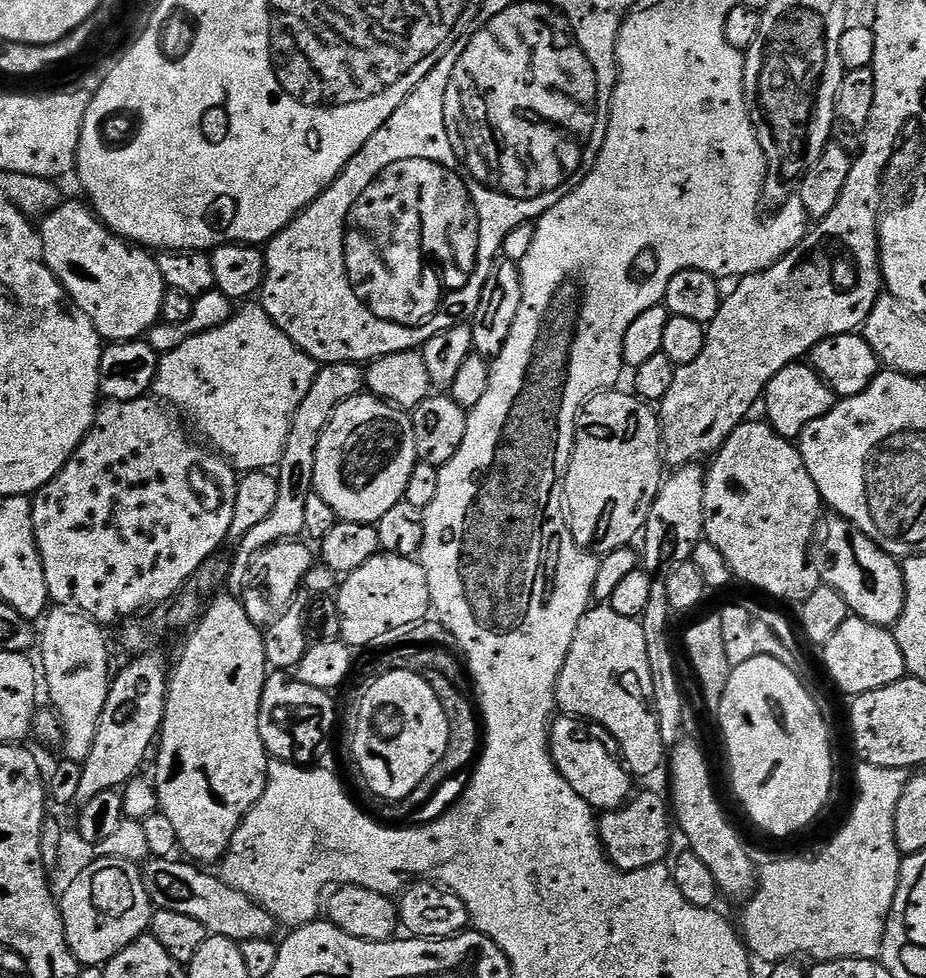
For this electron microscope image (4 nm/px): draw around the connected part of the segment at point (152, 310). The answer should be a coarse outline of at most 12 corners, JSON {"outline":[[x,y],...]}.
{"outline":[[65,199],[39,221],[45,266],[101,341],[161,323],[156,256]]}

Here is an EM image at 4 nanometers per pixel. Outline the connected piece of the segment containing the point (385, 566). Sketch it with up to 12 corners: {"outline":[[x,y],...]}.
{"outline":[[371,556],[334,599],[353,650],[391,645],[432,608],[424,566]]}

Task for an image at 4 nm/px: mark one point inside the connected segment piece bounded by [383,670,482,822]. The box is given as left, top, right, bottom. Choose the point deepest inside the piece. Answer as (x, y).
(465, 742)

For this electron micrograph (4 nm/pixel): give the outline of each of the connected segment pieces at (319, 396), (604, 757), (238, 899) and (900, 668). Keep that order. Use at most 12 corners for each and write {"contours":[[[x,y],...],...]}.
{"contours":[[[325,364],[292,419],[274,510],[238,542],[245,558],[299,537],[314,462],[336,407],[361,395],[358,364]],[[567,714],[548,748],[562,778],[593,810],[622,808],[633,777]],[[152,858],[156,908],[198,918],[209,934],[267,940],[263,906],[195,863]],[[855,614],[822,646],[852,698],[906,676],[885,625]]]}

